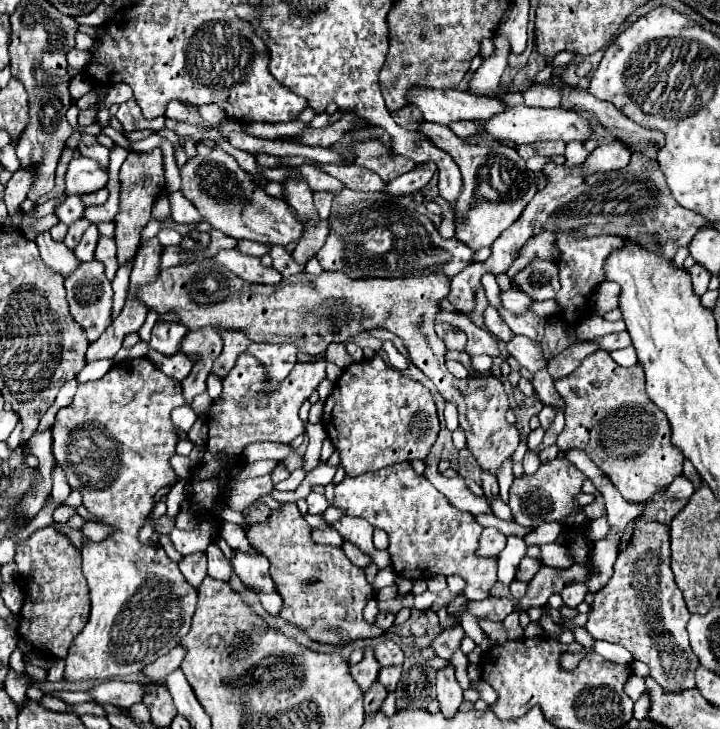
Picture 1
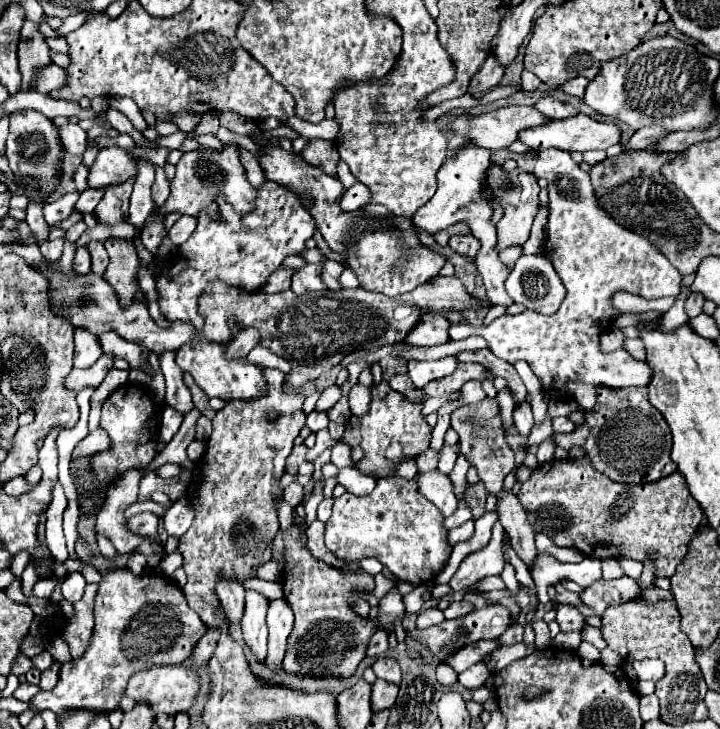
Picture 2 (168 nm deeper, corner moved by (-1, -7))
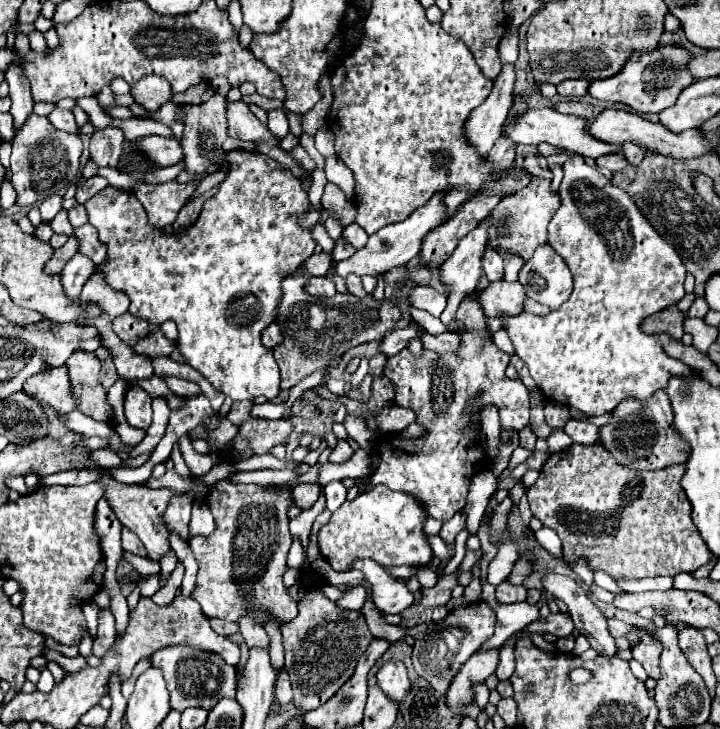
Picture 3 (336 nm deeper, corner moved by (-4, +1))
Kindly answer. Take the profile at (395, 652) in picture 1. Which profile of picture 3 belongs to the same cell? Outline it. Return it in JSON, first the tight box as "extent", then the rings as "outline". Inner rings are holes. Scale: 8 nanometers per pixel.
{"extent":[376,660,410,704],"outline":[[[400,660],[386,662],[376,674],[376,678],[378,678],[378,686],[382,688],[382,692],[388,694],[388,698],[398,704],[410,692],[410,678],[406,674],[406,666]]]}

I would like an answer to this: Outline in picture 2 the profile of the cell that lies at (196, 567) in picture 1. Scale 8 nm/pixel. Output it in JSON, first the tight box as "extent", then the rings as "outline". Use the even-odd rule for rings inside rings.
{"extent":[179,368,307,626],"outline":[[[263,368],[263,372],[267,394],[261,396],[261,400],[225,400],[225,406],[217,410],[207,450],[197,462],[191,486],[187,488],[195,520],[179,538],[179,550],[185,558],[183,570],[187,574],[183,592],[189,606],[207,626],[217,624],[217,574],[241,582],[255,576],[255,568],[271,560],[273,536],[279,530],[273,498],[281,496],[279,478],[285,472],[285,460],[292,451],[294,440],[306,425],[307,416],[301,410],[305,396],[285,390],[283,372],[271,368]],[[269,410],[277,410],[279,418],[269,420]]]}

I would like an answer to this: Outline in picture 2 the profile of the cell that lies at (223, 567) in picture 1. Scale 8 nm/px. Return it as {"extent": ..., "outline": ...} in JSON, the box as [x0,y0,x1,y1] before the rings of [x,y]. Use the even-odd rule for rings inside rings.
{"extent":[215,576,245,622],"outline":[[[217,576],[215,592],[221,600],[221,606],[227,612],[229,622],[239,622],[243,616],[243,596],[245,588],[235,580],[225,580],[225,576]]]}

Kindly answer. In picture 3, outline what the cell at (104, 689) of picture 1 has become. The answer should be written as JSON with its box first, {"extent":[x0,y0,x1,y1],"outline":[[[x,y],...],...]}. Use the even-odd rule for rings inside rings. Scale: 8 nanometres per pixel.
{"extent":[152,644,236,712],"outline":[[[188,644],[160,648],[160,652],[152,654],[152,666],[164,672],[164,678],[170,690],[170,698],[172,698],[170,704],[178,712],[184,712],[190,706],[212,710],[218,704],[218,700],[222,700],[224,696],[226,698],[236,696],[236,668],[226,664],[214,652],[188,648]]]}

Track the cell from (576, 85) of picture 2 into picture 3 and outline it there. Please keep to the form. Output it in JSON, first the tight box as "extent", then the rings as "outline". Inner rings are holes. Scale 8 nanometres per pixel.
{"extent":[558,80,590,98],"outline":[[[566,80],[558,86],[558,94],[568,96],[568,98],[580,98],[588,92],[588,86],[590,82],[584,82],[584,80]]]}

